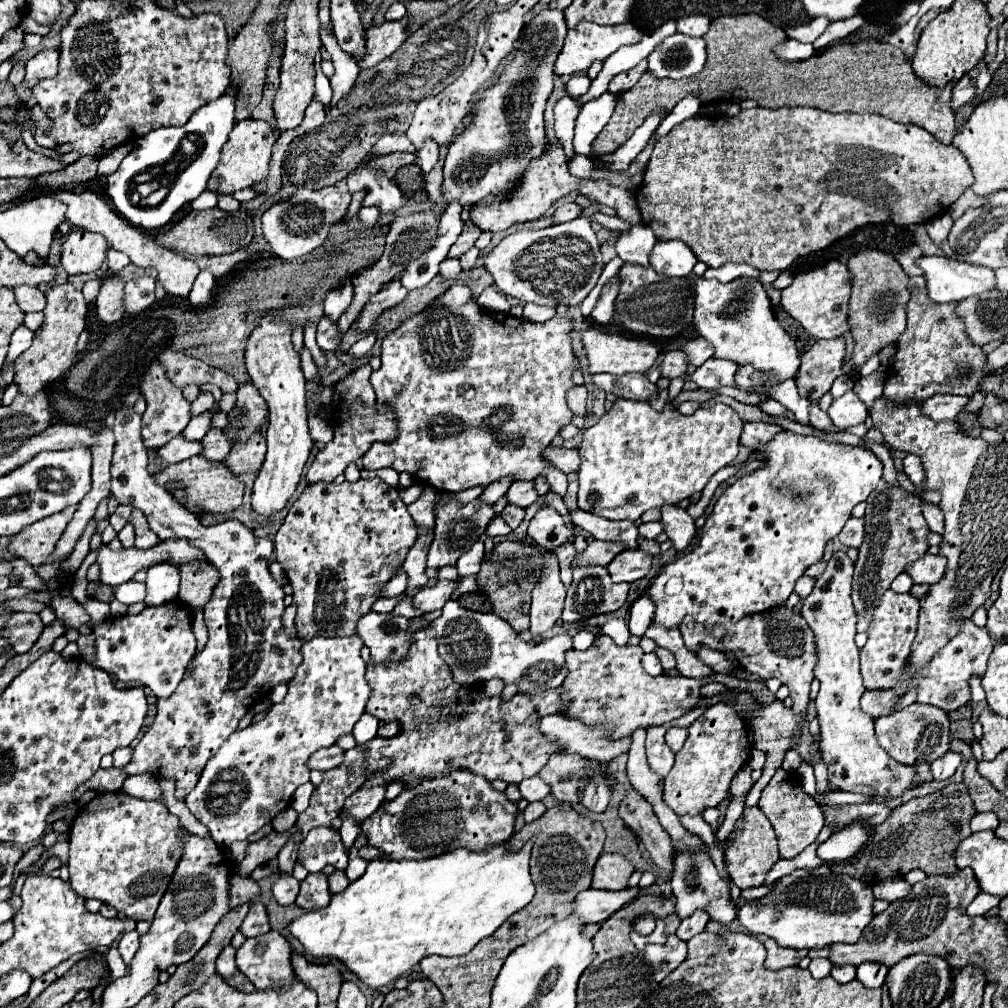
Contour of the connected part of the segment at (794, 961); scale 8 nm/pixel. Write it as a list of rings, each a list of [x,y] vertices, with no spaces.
[[[773,938],[765,942],[767,948],[767,960],[765,966],[769,970],[781,970],[787,966],[797,966],[801,958],[807,956],[807,950],[793,950],[793,948],[781,948]]]

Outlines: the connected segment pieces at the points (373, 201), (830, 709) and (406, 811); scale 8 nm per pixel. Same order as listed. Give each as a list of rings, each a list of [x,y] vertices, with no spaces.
[[[367,154],[365,160],[355,170],[349,172],[347,186],[349,186],[351,194],[361,190],[361,188],[367,190],[363,206],[377,206],[381,212],[395,212],[405,204],[403,194],[393,184],[393,180],[389,180],[385,176],[385,172],[381,168],[369,166],[371,158],[375,158],[375,156]]]
[[[835,552],[827,562],[827,570],[817,578],[815,590],[803,600],[801,614],[809,622],[817,640],[815,678],[821,682],[815,700],[817,720],[821,728],[821,758],[829,768],[829,782],[843,792],[873,794],[893,798],[913,788],[913,768],[893,762],[893,758],[877,744],[873,718],[859,708],[859,698],[865,692],[859,674],[859,648],[855,644],[857,614],[851,602],[853,562],[845,552]]]
[[[457,770],[453,772],[453,776],[445,776],[445,780],[425,780],[425,784],[419,784],[417,788],[405,788],[393,802],[381,804],[377,816],[373,816],[373,820],[367,820],[361,832],[369,836],[369,846],[381,848],[387,858],[423,860],[441,852],[451,852],[453,848],[485,850],[487,846],[507,842],[513,836],[515,812],[517,804],[507,800],[503,792],[497,792],[489,780],[465,770]]]

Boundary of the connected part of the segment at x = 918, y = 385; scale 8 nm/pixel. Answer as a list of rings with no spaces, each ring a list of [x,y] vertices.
[[[923,276],[909,278],[911,300],[907,302],[907,330],[897,340],[897,356],[889,370],[883,396],[893,402],[927,400],[935,394],[973,396],[985,376],[993,370],[987,366],[987,354],[973,344],[965,332],[965,322],[955,314],[955,302],[937,304],[929,300]]]

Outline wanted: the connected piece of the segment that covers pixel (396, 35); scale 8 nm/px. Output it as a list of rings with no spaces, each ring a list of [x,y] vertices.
[[[409,16],[395,22],[383,22],[379,26],[371,26],[367,30],[365,60],[357,60],[357,64],[361,64],[361,70],[371,68],[389,58],[407,40],[407,26]]]

